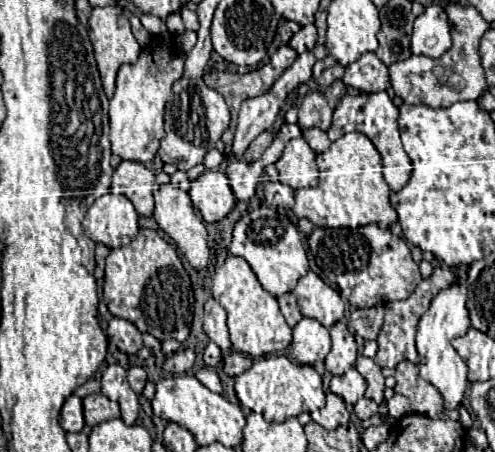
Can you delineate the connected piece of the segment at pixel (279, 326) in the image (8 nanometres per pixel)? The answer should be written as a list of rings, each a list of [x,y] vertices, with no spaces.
[[[227,256],[213,278],[213,298],[227,310],[227,326],[231,344],[237,352],[253,358],[265,354],[281,354],[291,344],[291,328],[285,322],[275,296],[263,290],[249,264],[239,256]]]

